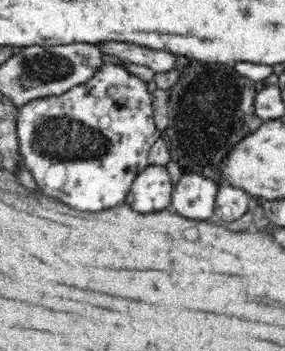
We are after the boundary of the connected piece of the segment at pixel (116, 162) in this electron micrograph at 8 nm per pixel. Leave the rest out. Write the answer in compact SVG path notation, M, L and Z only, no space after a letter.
M102 63L95 71L95 74L84 84L70 88L68 92L64 92L60 96L47 96L46 98L34 99L26 104L23 104L18 111L17 116L17 135L18 135L18 150L24 166L28 172L32 174L39 190L47 196L52 196L56 200L62 200L64 204L70 204L78 210L86 210L86 212L98 212L98 210L106 210L106 208L115 207L117 204L124 203L126 195L138 176L138 173L143 172L150 164L148 160L149 150L152 145L162 137L162 132L158 130L155 120L153 119L153 100L148 93L146 83L138 79L135 75L131 75L126 71L123 65L114 65L113 63Z

